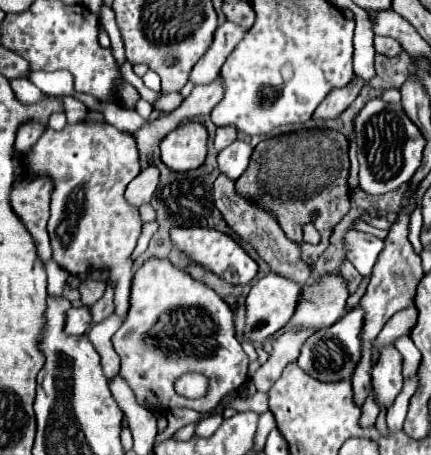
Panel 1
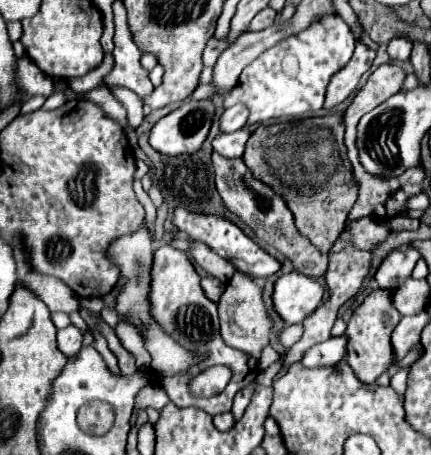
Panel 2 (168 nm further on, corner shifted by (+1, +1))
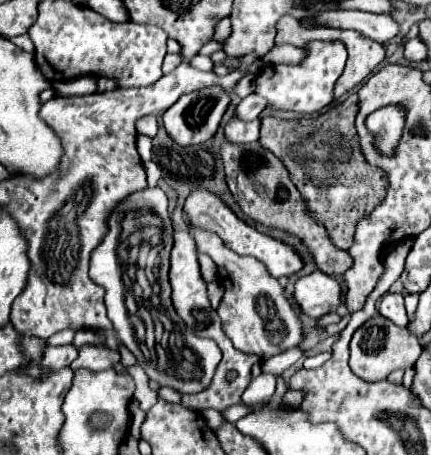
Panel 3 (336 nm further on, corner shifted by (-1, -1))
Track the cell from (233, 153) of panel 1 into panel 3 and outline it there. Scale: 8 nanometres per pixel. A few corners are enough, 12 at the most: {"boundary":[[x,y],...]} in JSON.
{"boundary":[[230,119],[226,139],[254,143],[260,137],[260,119]]}

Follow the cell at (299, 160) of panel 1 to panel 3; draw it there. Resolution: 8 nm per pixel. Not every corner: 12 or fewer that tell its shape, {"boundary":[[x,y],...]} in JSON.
{"boundary":[[358,93],[318,117],[262,117],[336,247],[386,197],[360,149]]}

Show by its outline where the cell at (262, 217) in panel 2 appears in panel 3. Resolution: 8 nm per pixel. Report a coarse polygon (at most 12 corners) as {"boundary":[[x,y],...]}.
{"boundary":[[260,143],[222,145],[240,209],[298,235],[322,273],[352,255],[306,209],[282,159]]}

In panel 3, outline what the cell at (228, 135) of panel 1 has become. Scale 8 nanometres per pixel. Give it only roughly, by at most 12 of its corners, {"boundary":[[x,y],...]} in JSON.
{"boundary":[[248,95],[238,105],[236,117],[260,117],[268,105],[260,95]]}

